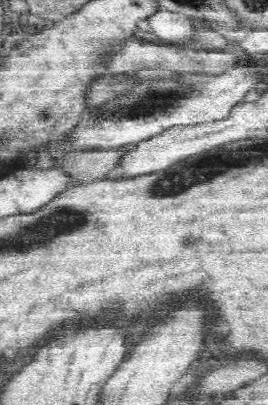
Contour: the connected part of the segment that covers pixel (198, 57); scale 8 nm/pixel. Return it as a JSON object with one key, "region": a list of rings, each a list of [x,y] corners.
{"region":[[[127,41],[127,45],[123,45],[118,53],[111,57],[111,64],[107,65],[106,73],[111,76],[114,74],[131,73],[135,69],[169,69],[176,72],[217,73],[225,70],[235,59],[236,57],[230,50],[209,47],[201,50],[195,50],[191,47],[189,49],[173,49],[173,47],[157,47],[157,45]]]}

